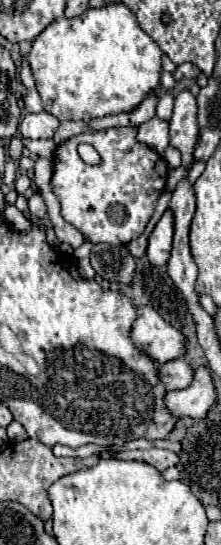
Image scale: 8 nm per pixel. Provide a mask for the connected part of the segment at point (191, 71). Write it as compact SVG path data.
M190 62L176 66L176 70L172 72L174 80L182 80L182 77L187 79L198 78L198 74L200 74L198 66L194 66L194 64L190 64Z

